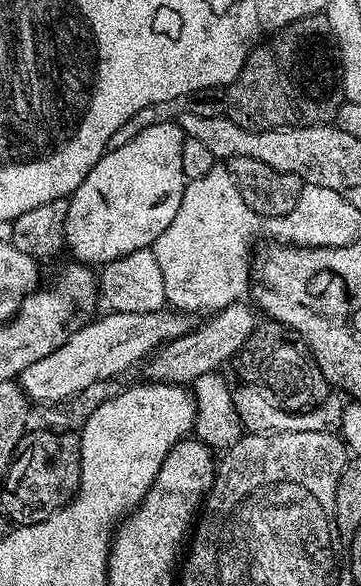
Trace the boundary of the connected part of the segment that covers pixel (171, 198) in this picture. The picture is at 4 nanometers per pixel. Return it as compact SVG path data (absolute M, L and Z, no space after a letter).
M177 121L154 122L127 142L119 141L118 147L107 149L96 168L84 176L84 184L68 199L66 244L77 261L101 268L112 260L153 247L160 232L172 224L188 188L184 168L180 168L183 141Z

